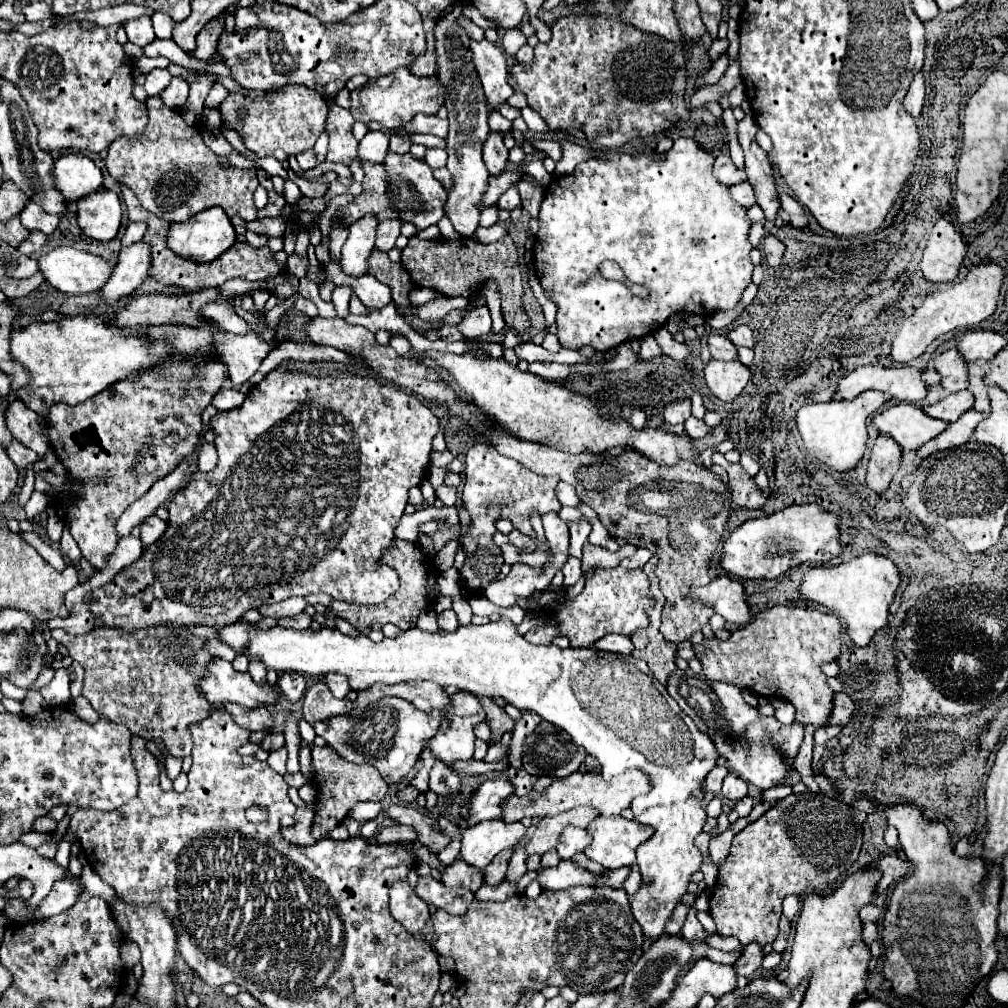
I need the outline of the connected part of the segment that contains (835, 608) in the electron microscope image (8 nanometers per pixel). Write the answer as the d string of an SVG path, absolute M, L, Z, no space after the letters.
M864 553L836 567L810 569L804 577L804 583L800 585L800 593L806 599L812 599L814 603L828 607L830 613L838 615L844 621L852 641L858 647L866 647L872 635L886 627L888 607L894 601L894 593L900 583L900 571L890 559L876 553Z

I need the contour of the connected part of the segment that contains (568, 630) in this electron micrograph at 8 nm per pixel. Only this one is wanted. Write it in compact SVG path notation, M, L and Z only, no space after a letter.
M596 569L572 603L554 607L548 627L528 631L524 639L538 645L550 645L556 635L566 635L572 647L592 647L592 643L608 633L632 635L638 629L646 629L646 609L654 605L654 599L648 595L648 585L650 581L640 569Z

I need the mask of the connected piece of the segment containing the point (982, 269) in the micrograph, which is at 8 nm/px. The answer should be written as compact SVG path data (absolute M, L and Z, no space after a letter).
M988 263L988 265L978 265L974 269L968 271L968 275L964 277L964 281L954 283L954 287L946 289L946 291L936 291L932 295L928 295L922 303L922 307L908 317L908 321L904 323L904 327L898 331L898 335L892 341L892 359L896 363L906 365L908 361L924 355L926 347L938 339L940 335L954 331L956 327L966 327L966 325L976 325L984 319L988 319L998 305L998 297L1000 297L1000 287L1002 287L1002 279L1004 279L1004 269L996 263Z

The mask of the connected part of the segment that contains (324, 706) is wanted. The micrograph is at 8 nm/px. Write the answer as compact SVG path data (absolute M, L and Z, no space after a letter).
M324 683L312 685L304 695L304 719L314 725L332 715L346 715L352 711L352 703L348 699L332 697L330 689Z

